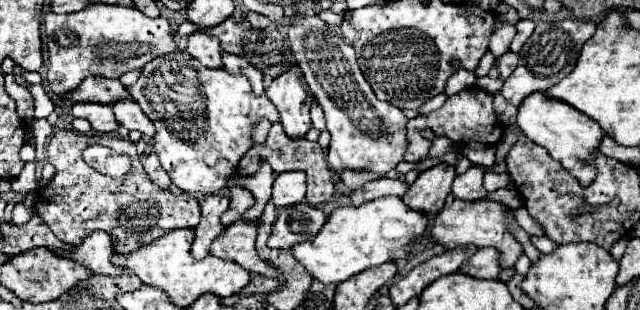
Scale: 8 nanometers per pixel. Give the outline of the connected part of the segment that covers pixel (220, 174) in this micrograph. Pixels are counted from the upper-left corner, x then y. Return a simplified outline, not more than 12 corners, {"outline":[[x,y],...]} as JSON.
{"outline":[[158,56],[128,94],[188,194],[226,188],[279,121],[246,76]]}

